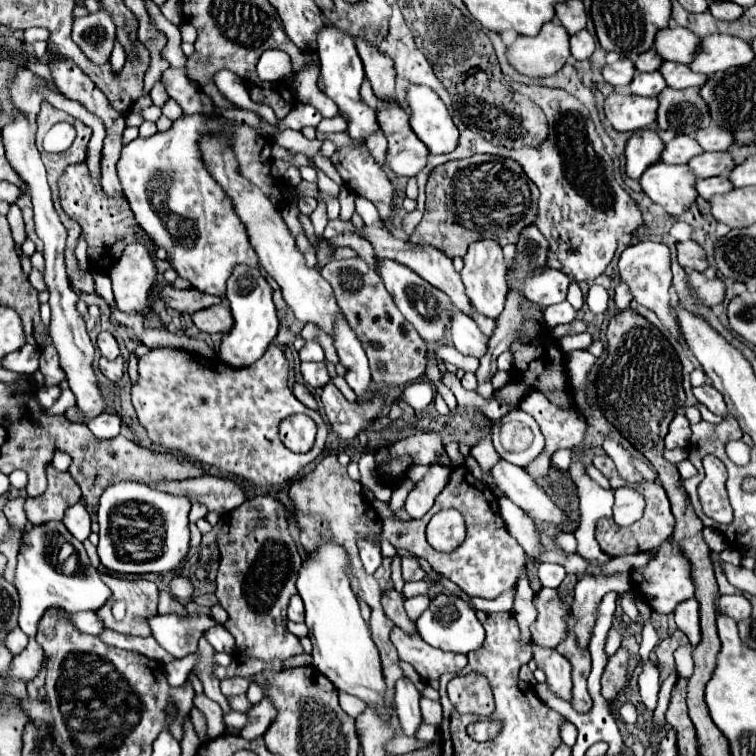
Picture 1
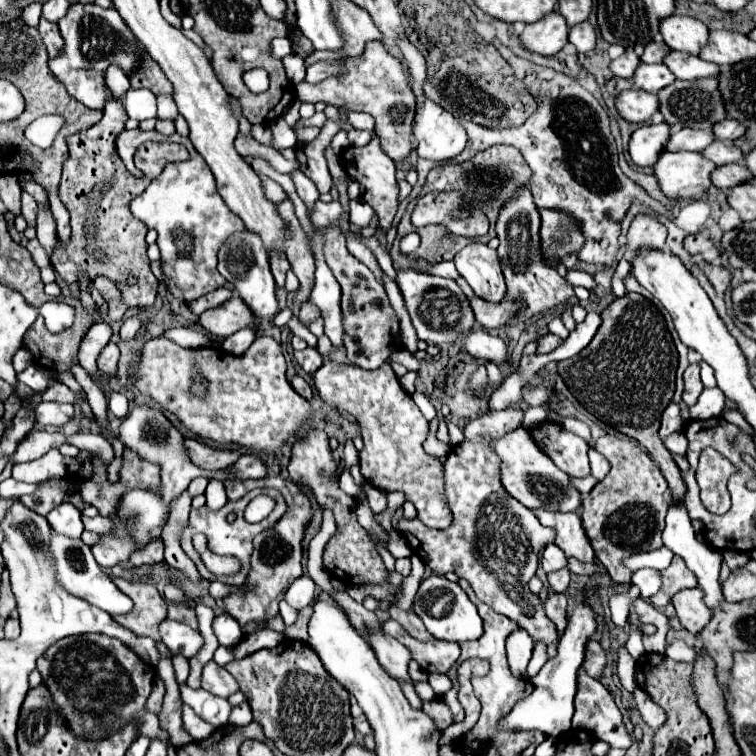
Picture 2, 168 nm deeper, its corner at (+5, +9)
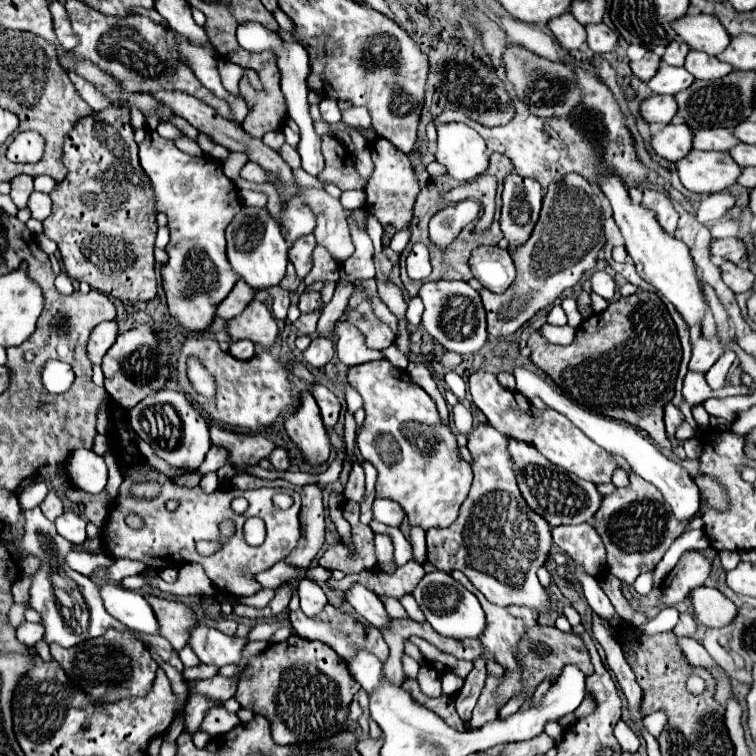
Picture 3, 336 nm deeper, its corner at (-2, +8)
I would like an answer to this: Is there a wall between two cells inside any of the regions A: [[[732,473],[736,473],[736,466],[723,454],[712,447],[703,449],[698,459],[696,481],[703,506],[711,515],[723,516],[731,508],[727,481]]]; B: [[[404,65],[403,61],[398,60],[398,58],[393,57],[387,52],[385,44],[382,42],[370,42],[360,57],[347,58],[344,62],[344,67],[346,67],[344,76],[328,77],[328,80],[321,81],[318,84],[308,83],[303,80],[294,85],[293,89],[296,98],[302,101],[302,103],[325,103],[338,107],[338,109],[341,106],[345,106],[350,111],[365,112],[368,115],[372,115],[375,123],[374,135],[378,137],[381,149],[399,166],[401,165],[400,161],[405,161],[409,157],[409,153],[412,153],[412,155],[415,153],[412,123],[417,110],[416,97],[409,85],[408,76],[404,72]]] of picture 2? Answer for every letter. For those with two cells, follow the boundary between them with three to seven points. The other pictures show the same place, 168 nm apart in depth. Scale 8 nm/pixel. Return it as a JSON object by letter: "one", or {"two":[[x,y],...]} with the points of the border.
{"A":"one","B":"one"}

